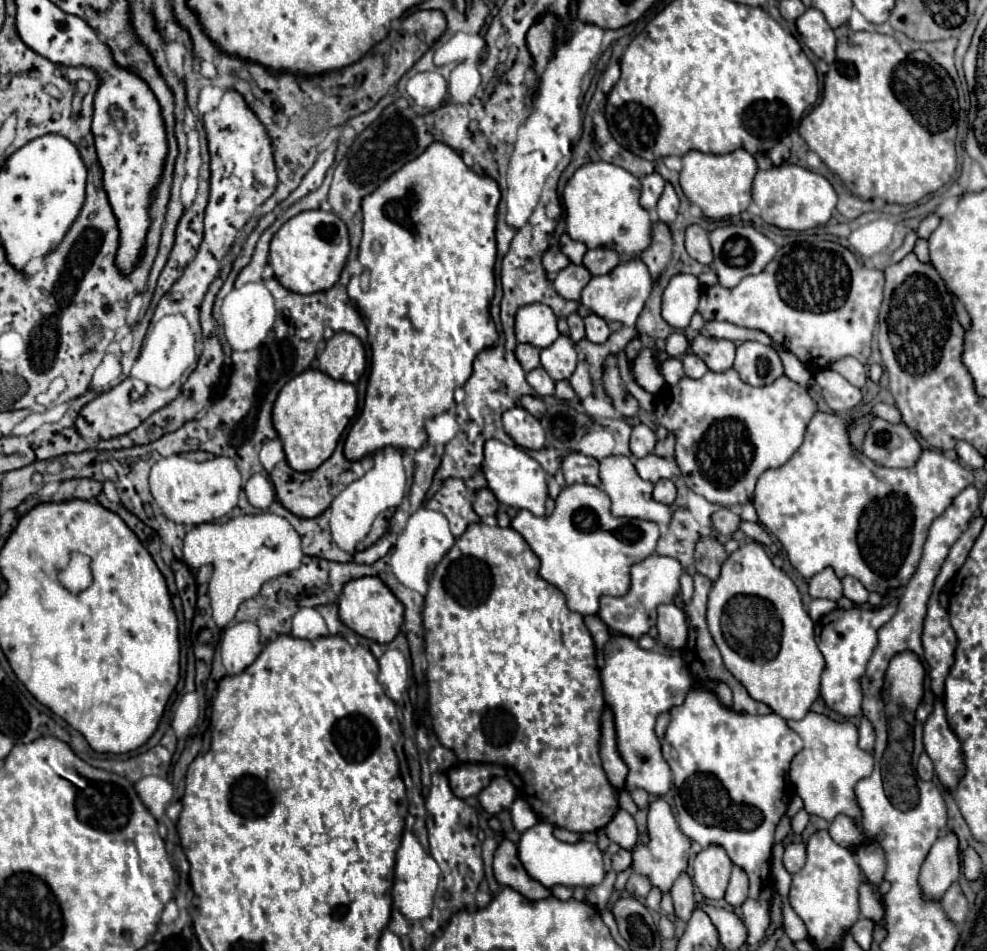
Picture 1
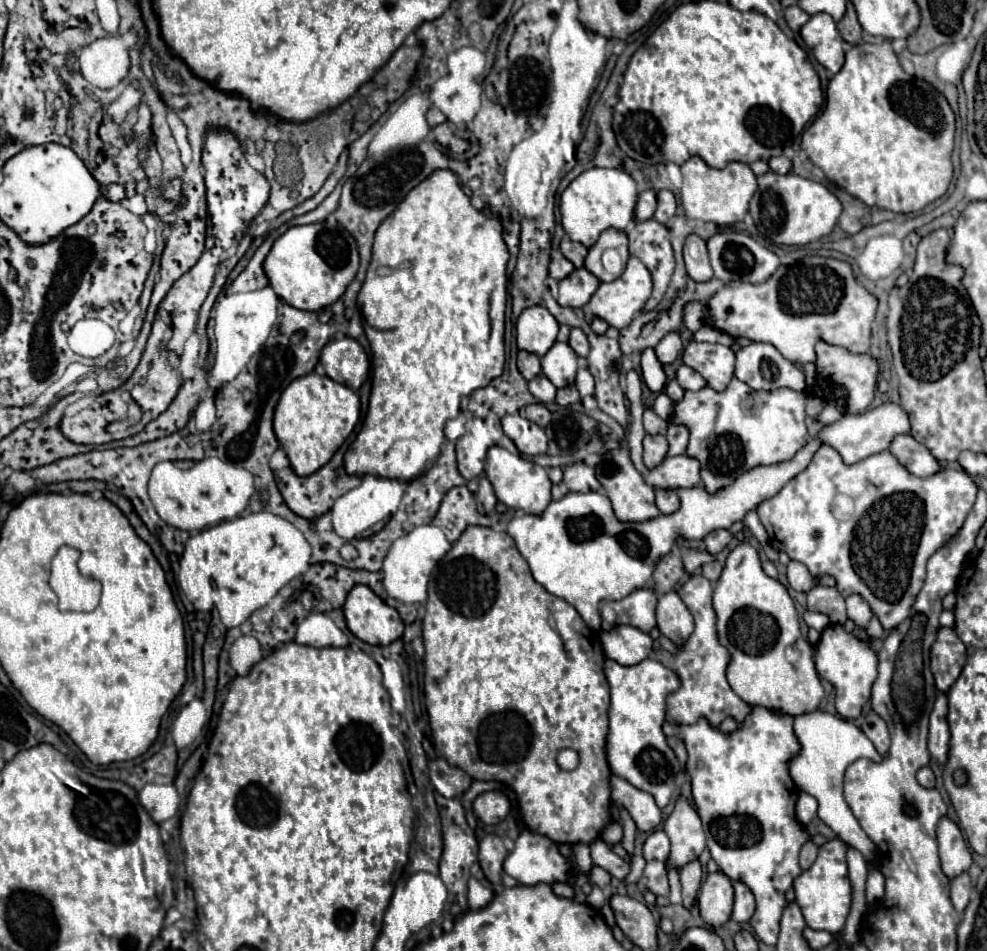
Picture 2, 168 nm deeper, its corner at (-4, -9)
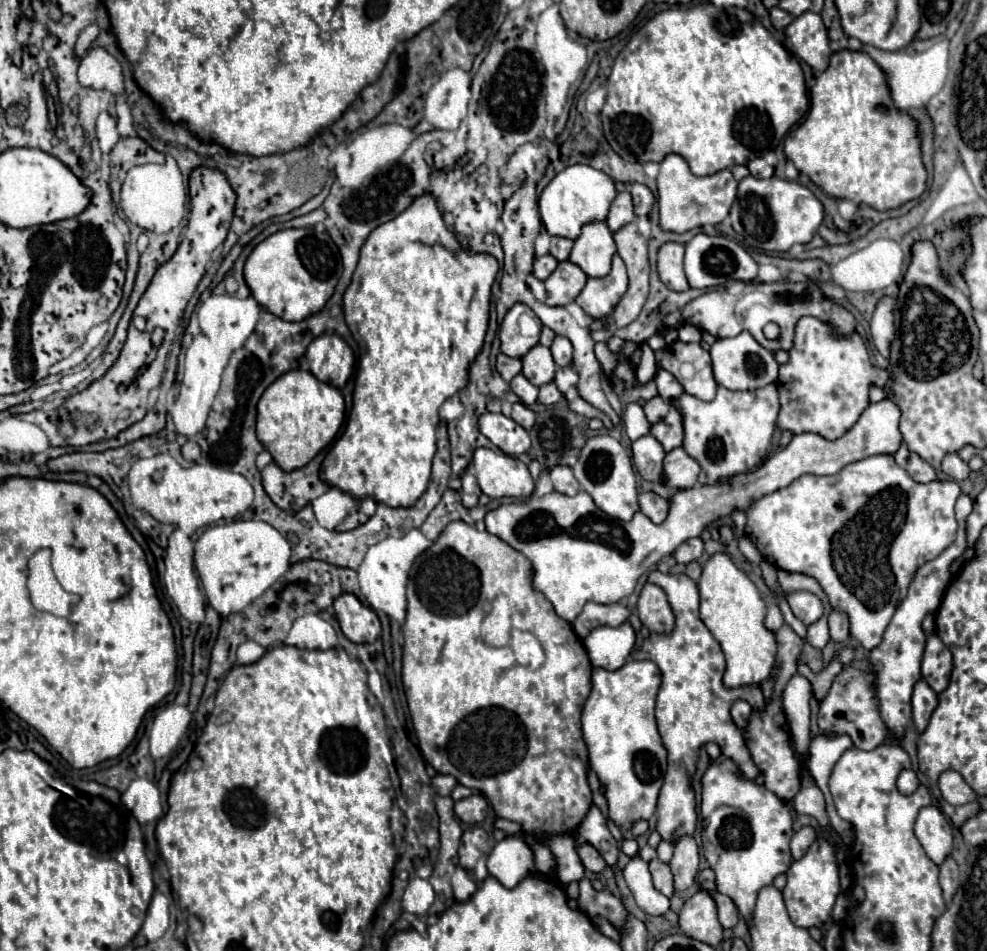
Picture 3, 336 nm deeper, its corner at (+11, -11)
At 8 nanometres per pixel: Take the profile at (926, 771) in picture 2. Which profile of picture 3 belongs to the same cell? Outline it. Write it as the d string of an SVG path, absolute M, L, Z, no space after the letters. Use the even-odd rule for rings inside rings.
M904 769L904 771L898 775L896 785L898 785L898 791L900 791L902 795L910 795L910 793L914 793L914 791L918 789L918 777L916 777L916 773L914 773L912 769Z

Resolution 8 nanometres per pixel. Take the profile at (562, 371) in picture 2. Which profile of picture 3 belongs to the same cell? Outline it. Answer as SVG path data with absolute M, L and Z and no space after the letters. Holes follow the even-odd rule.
M536 345L524 355L522 367L524 367L522 369L524 377L528 377L528 381L532 381L532 385L536 385L536 387L542 387L548 381L554 381L556 363L552 359L550 349L544 345Z

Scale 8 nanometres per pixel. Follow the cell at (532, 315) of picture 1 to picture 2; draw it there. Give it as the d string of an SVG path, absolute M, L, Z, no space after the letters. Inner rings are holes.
M527 307L517 319L517 347L543 357L557 339L559 323L547 307Z

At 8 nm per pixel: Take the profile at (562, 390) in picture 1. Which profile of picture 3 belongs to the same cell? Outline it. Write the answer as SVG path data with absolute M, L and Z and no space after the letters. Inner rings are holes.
M548 383L544 387L540 387L540 395L538 395L538 401L542 405L554 405L562 399L562 393L558 391L558 387L554 383Z

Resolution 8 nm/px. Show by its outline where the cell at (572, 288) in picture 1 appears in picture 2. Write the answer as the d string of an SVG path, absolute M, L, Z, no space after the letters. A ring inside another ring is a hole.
M585 267L575 269L571 275L559 281L559 297L557 301L563 307L585 307L591 299L591 295L599 287L599 279L589 273Z

